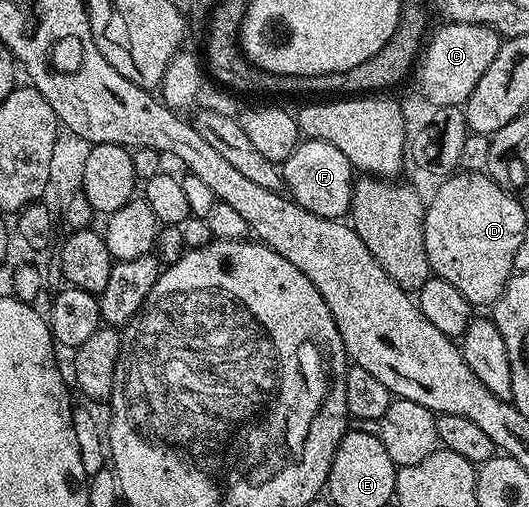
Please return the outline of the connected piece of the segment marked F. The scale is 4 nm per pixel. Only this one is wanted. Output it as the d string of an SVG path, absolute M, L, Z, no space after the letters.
M314 138L298 141L291 156L287 156L287 160L280 163L279 169L288 197L307 208L307 212L338 220L344 219L350 213L355 171L347 156L343 156L343 152L335 148L335 144L327 144Z

